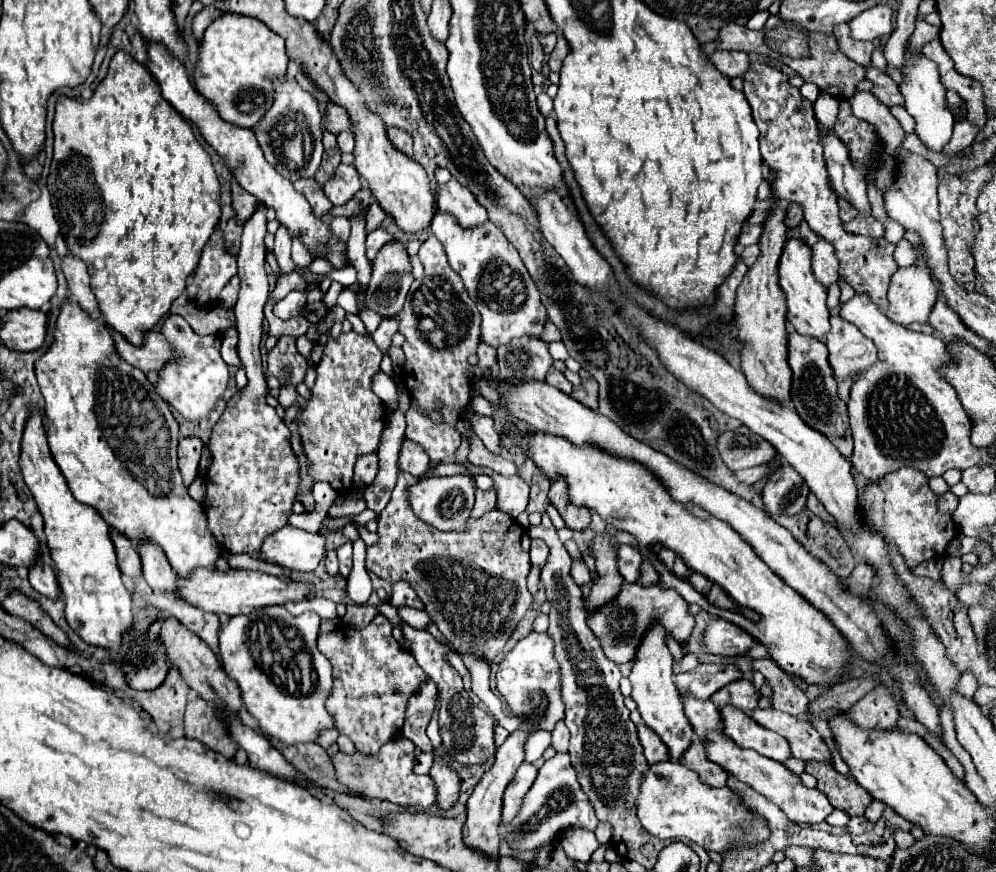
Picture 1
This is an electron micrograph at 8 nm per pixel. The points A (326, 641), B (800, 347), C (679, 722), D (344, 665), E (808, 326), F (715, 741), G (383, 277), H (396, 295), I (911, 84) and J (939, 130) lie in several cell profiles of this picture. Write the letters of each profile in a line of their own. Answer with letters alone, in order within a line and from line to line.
A D
B
C
E
F
G H
I J

